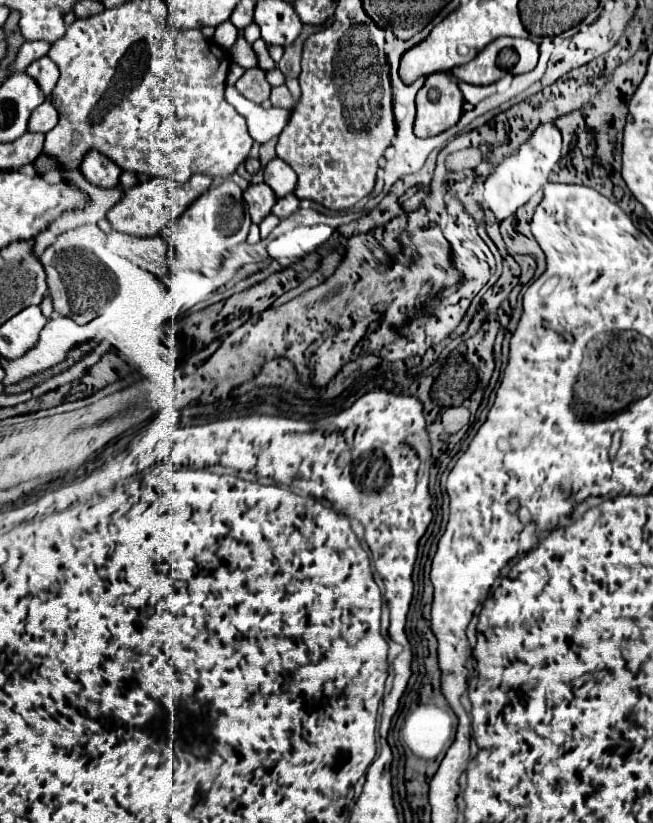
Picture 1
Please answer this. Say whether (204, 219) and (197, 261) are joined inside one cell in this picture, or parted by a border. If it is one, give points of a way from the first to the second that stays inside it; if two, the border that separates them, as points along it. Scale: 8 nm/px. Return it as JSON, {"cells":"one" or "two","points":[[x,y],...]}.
{"cells":"one","points":[[201,241]]}

